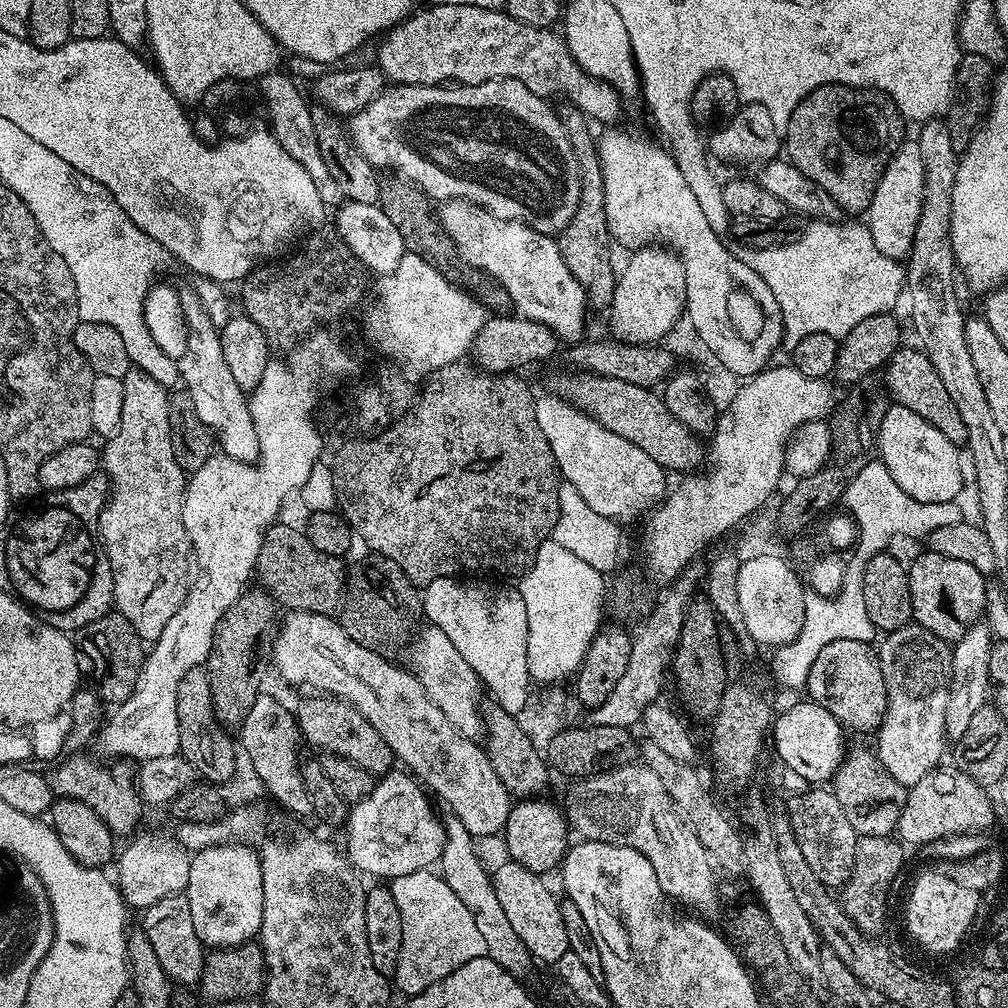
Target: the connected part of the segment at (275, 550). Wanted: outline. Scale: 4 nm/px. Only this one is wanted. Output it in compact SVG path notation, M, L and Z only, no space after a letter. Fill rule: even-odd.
M279 522L269 528L264 535L264 544L260 547L260 553L256 559L255 579L260 579L259 587L271 592L272 599L277 605L294 612L313 612L323 616L332 616L341 607L344 599L344 589L346 587L346 564L338 556L322 554L322 550L310 546L307 536L303 531L284 526Z

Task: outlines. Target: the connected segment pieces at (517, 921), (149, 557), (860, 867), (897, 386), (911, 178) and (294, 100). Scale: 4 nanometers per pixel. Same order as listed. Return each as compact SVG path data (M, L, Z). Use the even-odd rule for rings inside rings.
M505 860L496 870L494 868L491 877L498 902L522 944L535 961L554 966L569 951L569 939L562 920L561 903L543 881L545 879L539 873L527 870L511 860Z
M133 366L123 378L123 400L122 417L118 430L105 441L105 448L102 448L101 463L102 471L108 477L110 491L108 501L104 503L104 509L100 511L100 527L98 529L98 539L104 546L104 553L108 559L108 565L112 571L112 599L114 601L115 611L126 618L134 626L134 630L140 635L141 641L155 642L166 630L166 622L174 618L174 614L180 608L180 603L184 601L186 589L190 583L188 576L188 564L190 568L190 545L186 526L182 522L182 506L184 505L185 490L187 488L187 475L183 468L178 466L177 459L174 456L173 443L170 439L169 428L169 391L163 384L159 384L150 374L146 374L141 368Z
M858 836L855 844L854 870L842 889L845 914L865 935L876 936L886 918L888 898L903 864L905 847L890 836Z
M901 346L888 360L882 369L882 383L891 399L899 407L914 410L918 418L926 418L934 430L946 434L950 443L957 446L967 445L966 426L962 422L962 414L958 414L958 406L954 406L954 398L950 398L942 378L938 378L938 370L934 370L934 362L919 347Z
M915 142L901 144L892 161L886 166L882 178L878 182L878 190L874 190L874 198L866 213L866 225L873 236L874 244L882 254L896 261L903 261L912 251L912 239L916 234L916 223L920 221L920 211L924 205L924 163L920 148Z
M277 70L261 76L258 86L260 86L261 94L264 95L268 116L272 119L270 131L282 146L282 150L286 150L286 154L290 154L290 158L294 158L294 162L298 162L298 166L302 166L302 170L306 170L306 174L310 174L314 187L318 189L318 198L322 198L324 205L339 206L343 204L345 199L342 190L338 187L338 182L334 182L330 170L326 170L326 162L322 162L322 154L316 149L314 121L310 118L312 113L310 100L308 96L306 98L300 93L299 86L301 87L301 85L287 71Z

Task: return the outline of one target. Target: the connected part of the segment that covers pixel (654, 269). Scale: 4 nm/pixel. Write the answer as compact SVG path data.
M664 246L638 248L631 253L628 265L616 278L612 295L612 332L623 344L651 345L660 342L664 335L685 315L686 270L679 256Z

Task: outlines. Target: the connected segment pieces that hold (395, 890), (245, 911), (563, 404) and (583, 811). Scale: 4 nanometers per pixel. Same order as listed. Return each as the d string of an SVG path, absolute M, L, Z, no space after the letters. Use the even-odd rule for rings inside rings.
M423 868L414 874L391 877L390 887L394 902L398 902L398 914L402 914L402 950L398 954L398 966L394 988L405 997L417 996L451 974L454 968L479 956L488 955L486 942L474 926L474 917L465 904L446 886L439 871Z
M229 842L204 848L192 856L190 875L184 895L190 902L194 930L207 949L236 948L253 941L260 933L262 922L262 874L259 853L241 842Z
M548 394L548 396L537 395L536 413L538 414L538 426L542 426L542 434L546 434L546 442L550 442L550 450L554 450L556 465L561 468L567 483L582 494L582 499L606 518L617 522L632 520L639 512L648 514L653 511L665 499L670 484L664 481L666 469L659 465L654 458L650 458L645 451L640 450L632 442L619 437L606 426L600 425L592 416L578 409L569 400L561 396Z
M642 762L621 764L619 768L597 770L591 776L577 779L568 788L562 799L562 810L568 817L568 823L577 837L594 842L606 842L614 846L626 846L638 850L654 866L654 874L658 874L658 886L673 901L681 905L689 904L693 913L709 918L716 912L720 904L720 896L716 893L716 876L711 856L692 835L691 828L682 823L682 817L672 805L672 799L666 794L662 782L654 770L650 770Z

